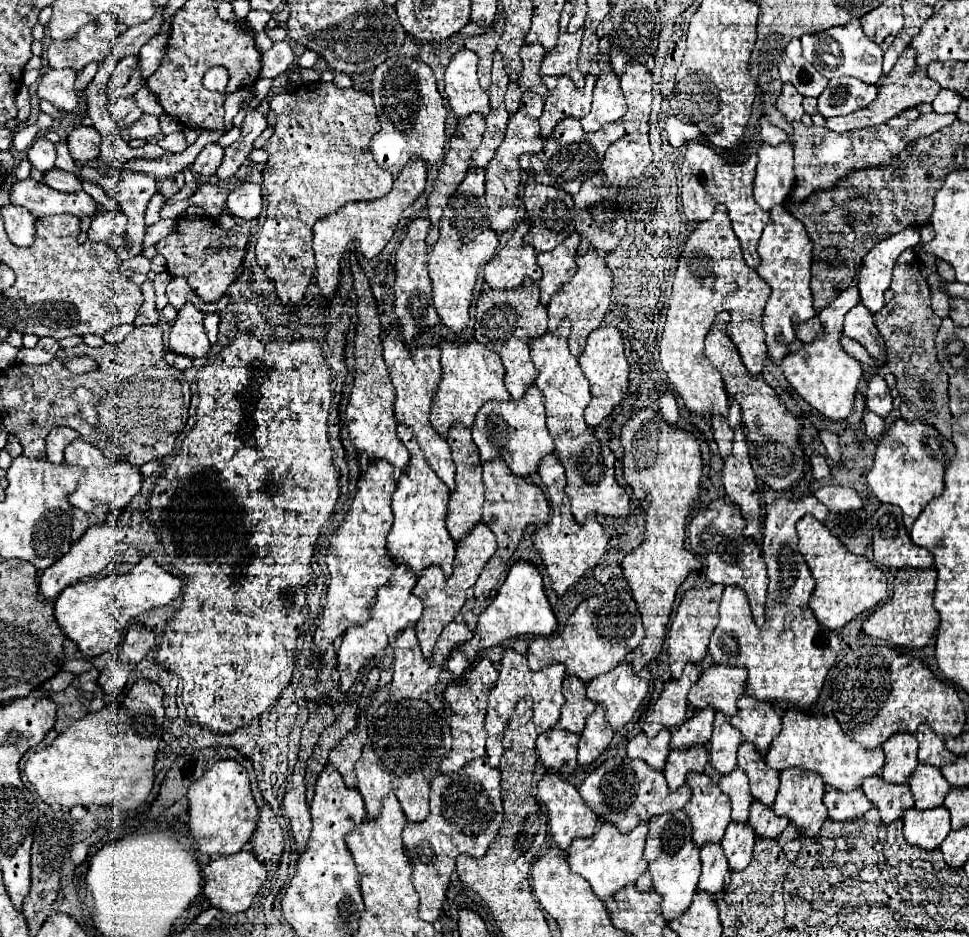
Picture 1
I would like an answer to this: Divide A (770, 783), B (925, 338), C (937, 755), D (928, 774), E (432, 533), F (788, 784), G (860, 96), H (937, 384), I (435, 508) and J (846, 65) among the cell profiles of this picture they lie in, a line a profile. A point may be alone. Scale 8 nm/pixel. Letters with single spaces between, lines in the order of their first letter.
A
B H
C
D
E I
F
G
J

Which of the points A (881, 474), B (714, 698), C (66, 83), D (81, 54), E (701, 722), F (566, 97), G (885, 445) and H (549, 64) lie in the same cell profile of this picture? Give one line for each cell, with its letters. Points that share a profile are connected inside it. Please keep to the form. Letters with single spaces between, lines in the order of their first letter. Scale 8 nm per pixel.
A G
B
C
D
E
F
H

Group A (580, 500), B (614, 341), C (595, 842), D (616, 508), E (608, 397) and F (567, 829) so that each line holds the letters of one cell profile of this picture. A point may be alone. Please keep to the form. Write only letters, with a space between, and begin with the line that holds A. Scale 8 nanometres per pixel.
A D
B E
C
F

